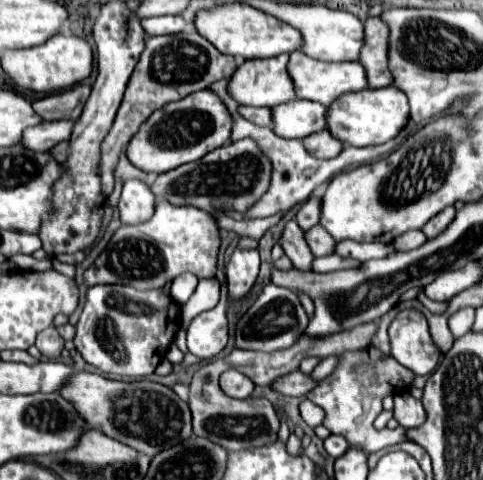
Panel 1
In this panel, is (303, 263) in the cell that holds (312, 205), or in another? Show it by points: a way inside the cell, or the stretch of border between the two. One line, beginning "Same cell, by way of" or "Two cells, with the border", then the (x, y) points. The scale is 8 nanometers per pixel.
Two cells, with the border (294, 219), (296, 220), (296, 223), (298, 223), (298, 225), (300, 226), (300, 229), (302, 229), (302, 231), (304, 232)

